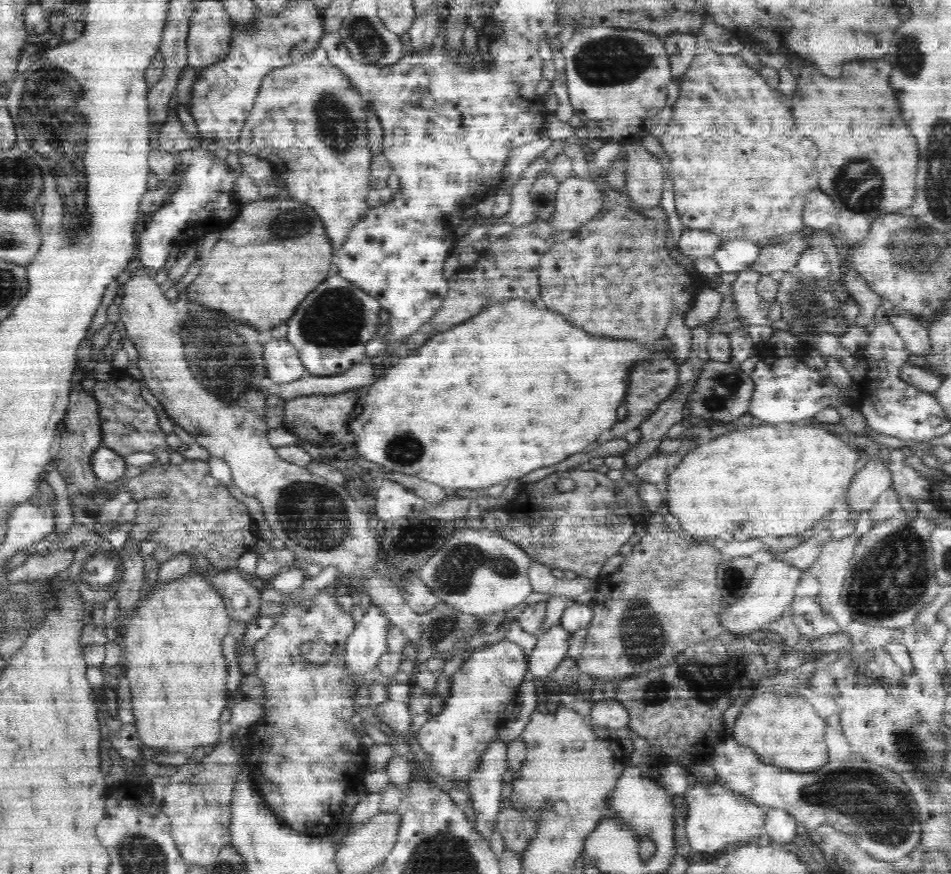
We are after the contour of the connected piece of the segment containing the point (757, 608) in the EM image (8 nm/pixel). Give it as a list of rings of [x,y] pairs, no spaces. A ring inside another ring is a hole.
[[[772,560],[768,564],[762,564],[756,568],[746,594],[742,596],[742,600],[738,600],[736,604],[732,604],[722,616],[722,627],[726,626],[728,632],[736,635],[748,635],[748,632],[754,630],[760,631],[760,628],[770,621],[780,618],[786,609],[792,604],[795,597],[795,590],[799,584],[802,570],[794,567],[792,563],[784,560]]]

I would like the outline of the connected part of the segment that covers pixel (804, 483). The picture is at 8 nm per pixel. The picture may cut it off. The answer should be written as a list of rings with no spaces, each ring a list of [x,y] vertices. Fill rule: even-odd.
[[[794,423],[750,426],[730,434],[713,435],[707,443],[696,446],[682,458],[668,476],[664,504],[678,517],[684,532],[696,541],[718,538],[722,532],[740,540],[760,536],[796,536],[812,528],[834,508],[836,500],[851,485],[856,462],[856,450],[848,448],[848,444],[826,429],[802,423],[798,426]]]

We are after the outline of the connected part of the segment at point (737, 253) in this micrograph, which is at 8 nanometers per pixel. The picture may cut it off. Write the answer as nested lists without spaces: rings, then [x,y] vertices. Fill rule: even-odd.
[[[740,238],[723,240],[710,257],[718,263],[722,273],[740,273],[756,261],[762,248],[758,242]]]

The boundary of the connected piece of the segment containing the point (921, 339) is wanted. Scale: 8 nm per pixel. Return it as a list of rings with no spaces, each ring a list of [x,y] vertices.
[[[899,311],[888,312],[886,316],[896,328],[896,332],[905,340],[905,346],[912,354],[925,355],[930,352],[928,330],[921,326],[918,320],[908,318]]]

